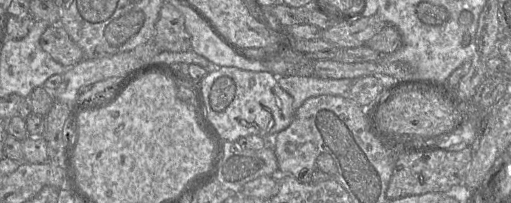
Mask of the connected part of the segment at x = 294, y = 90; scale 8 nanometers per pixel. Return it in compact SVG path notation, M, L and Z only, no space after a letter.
M304 76L277 77L277 80L281 88L293 98L294 115L309 98L323 95L347 96L355 81Z

